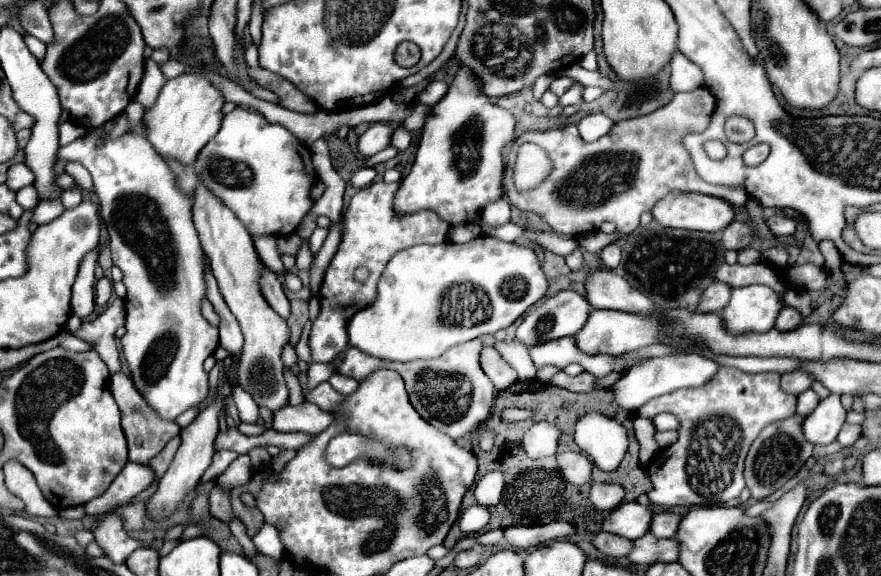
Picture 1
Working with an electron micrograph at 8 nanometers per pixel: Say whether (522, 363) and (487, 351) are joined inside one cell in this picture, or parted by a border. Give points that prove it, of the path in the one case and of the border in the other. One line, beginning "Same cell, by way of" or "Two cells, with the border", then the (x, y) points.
Two cells, with the border (494, 347), (504, 357), (504, 360), (518, 373), (519, 381)

